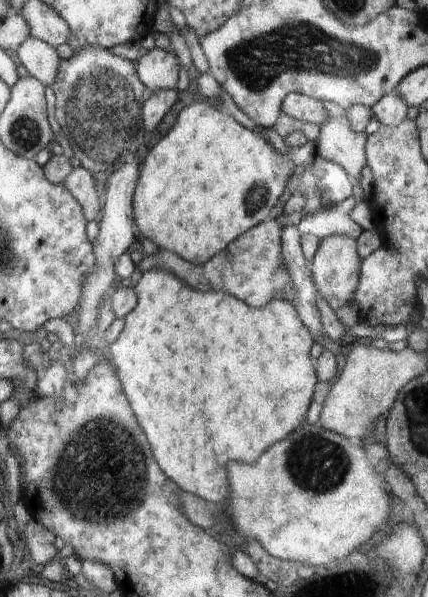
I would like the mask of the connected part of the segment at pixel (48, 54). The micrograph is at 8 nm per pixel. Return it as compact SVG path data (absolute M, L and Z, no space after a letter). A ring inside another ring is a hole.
M28 36L16 48L16 55L18 63L26 67L30 76L35 77L45 88L51 87L60 65L60 58L52 45Z

